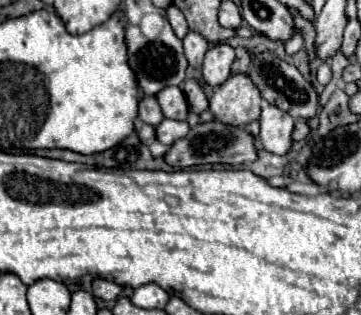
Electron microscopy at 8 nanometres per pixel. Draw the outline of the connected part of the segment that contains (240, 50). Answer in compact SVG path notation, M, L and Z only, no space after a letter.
M236 47L236 61L234 61L234 67L232 71L234 73L246 73L250 67L250 53L246 47Z

